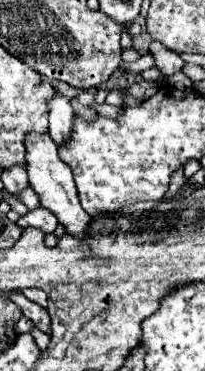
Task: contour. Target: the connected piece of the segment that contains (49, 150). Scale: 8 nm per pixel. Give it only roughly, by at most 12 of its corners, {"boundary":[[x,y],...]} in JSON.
{"boundary":[[27,134],[29,186],[67,234],[91,218],[51,136]]}

